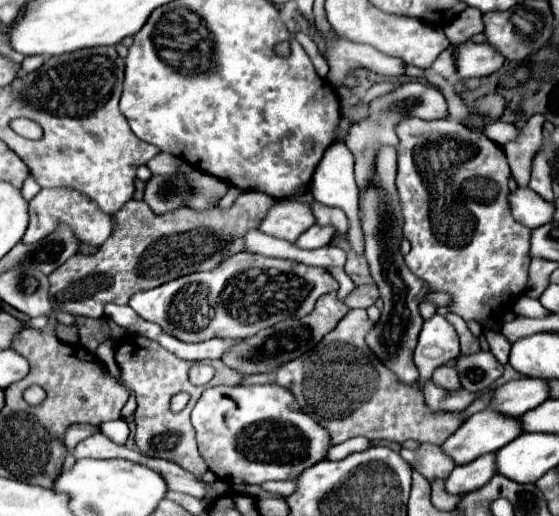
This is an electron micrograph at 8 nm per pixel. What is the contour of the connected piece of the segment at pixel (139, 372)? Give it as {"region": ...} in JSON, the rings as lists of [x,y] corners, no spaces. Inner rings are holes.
{"region":[[[127,334],[127,336],[121,338],[119,346],[115,348],[115,360],[117,360],[117,366],[121,370],[121,382],[129,390],[133,390],[133,394],[135,394],[137,402],[135,410],[135,422],[137,422],[135,442],[137,442],[139,450],[145,456],[163,458],[163,460],[175,462],[181,468],[193,472],[197,478],[201,478],[201,474],[207,470],[207,464],[201,458],[201,454],[197,452],[195,428],[191,424],[189,414],[191,414],[195,402],[199,400],[199,396],[203,394],[205,388],[219,386],[221,382],[237,386],[237,384],[243,382],[245,376],[241,372],[229,368],[221,360],[213,360],[213,366],[217,370],[215,378],[207,386],[193,386],[187,380],[187,372],[191,368],[191,362],[177,358],[175,354],[171,354],[169,350],[165,350],[163,346],[159,346],[155,340],[149,340],[149,338],[139,336],[139,334]],[[179,392],[191,394],[191,400],[189,400],[189,404],[179,414],[173,414],[169,410],[169,398],[173,394],[179,394]]]}

